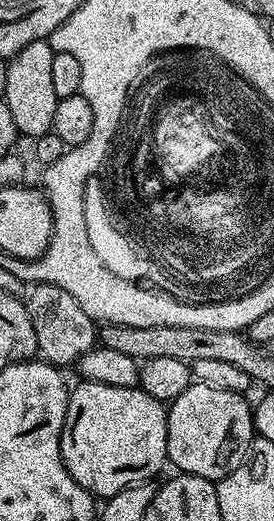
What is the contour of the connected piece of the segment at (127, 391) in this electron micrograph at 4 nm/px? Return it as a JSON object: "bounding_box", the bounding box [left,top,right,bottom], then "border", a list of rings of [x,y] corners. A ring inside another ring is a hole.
{"bounding_box":[61,381,167,497],"border":[[[86,381],[67,397],[65,425],[61,433],[61,457],[67,472],[86,491],[96,497],[110,497],[121,489],[154,480],[167,458],[167,407],[139,387],[114,387]]]}

